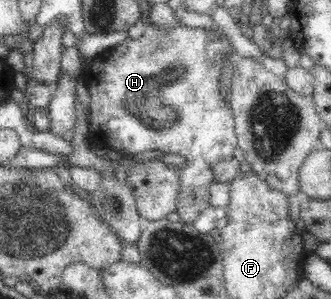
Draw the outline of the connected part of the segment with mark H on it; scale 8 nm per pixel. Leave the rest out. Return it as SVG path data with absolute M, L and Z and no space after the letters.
M148 24L146 32L138 39L126 39L83 68L80 79L85 82L91 96L88 114L89 134L87 139L97 148L108 150L113 155L130 157L159 150L165 154L185 157L185 169L180 176L180 194L175 211L180 220L191 224L209 208L209 187L215 181L212 166L222 160L233 159L238 145L235 118L231 108L222 102L218 78L224 58L230 50L228 38L214 38L208 32L188 30L176 26L170 32L156 30Z

